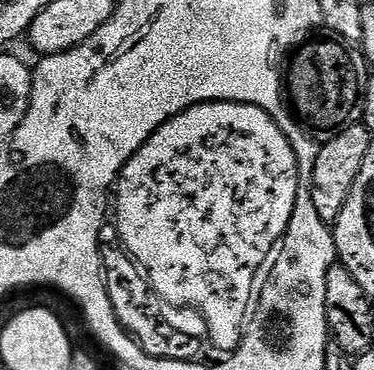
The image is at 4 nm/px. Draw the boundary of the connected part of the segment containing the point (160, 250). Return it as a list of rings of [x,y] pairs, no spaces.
[[[214,101],[211,103],[198,103],[189,107],[173,119],[169,119],[158,131],[137,150],[125,163],[125,168],[115,184],[115,214],[120,218],[118,225],[121,240],[125,247],[131,247],[149,266],[157,287],[169,299],[177,303],[189,303],[194,311],[204,313],[208,318],[207,329],[212,333],[213,339],[221,343],[221,347],[233,347],[237,343],[237,330],[241,327],[241,315],[253,302],[253,282],[257,263],[261,263],[261,255],[269,251],[269,243],[281,235],[281,227],[285,227],[285,219],[289,219],[289,207],[293,207],[293,171],[297,167],[297,155],[289,138],[281,132],[277,122],[269,116],[268,111],[259,107],[250,107],[247,103],[234,103],[232,101]]]

